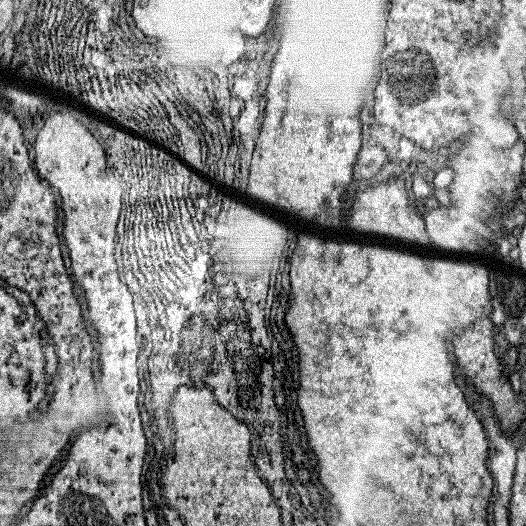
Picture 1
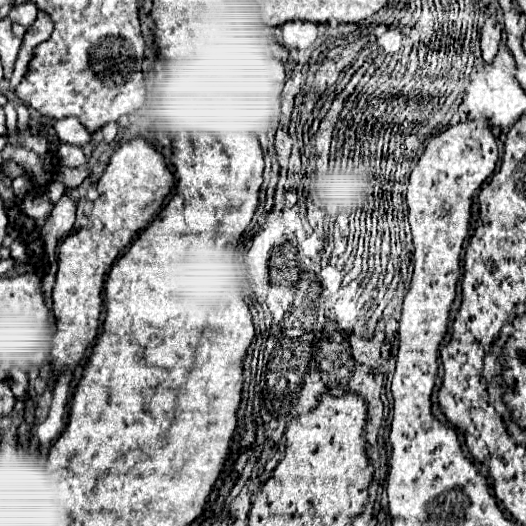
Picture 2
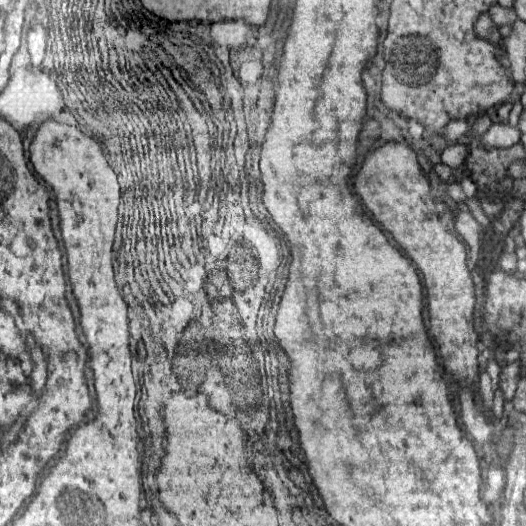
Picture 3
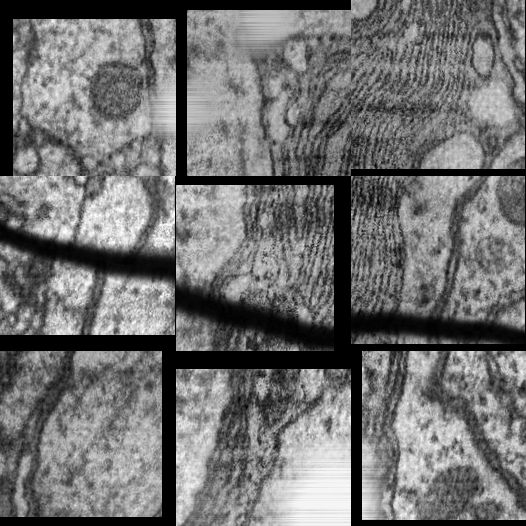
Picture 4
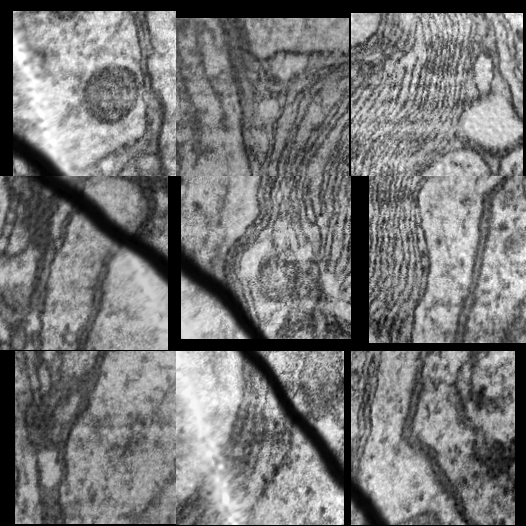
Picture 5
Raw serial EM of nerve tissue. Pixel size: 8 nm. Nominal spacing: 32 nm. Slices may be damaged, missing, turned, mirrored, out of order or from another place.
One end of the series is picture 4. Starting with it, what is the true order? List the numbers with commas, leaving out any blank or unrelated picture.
4, 1, 5, 3, 2

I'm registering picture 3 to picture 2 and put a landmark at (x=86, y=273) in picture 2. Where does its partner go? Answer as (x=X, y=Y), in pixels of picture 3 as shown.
(x=439, y=273)

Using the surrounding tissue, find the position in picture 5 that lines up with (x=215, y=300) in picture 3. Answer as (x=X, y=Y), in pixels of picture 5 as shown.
(x=310, y=305)

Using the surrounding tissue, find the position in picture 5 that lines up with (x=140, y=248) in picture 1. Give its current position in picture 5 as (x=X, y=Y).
(x=402, y=261)

